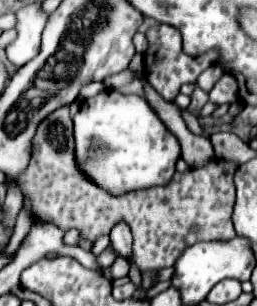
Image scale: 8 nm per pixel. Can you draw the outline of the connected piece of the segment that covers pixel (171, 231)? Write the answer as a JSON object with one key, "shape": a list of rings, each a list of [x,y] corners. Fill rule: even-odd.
{"shape":[[[61,106],[61,110],[55,110],[41,122],[37,128],[37,134],[33,138],[33,150],[29,166],[25,168],[25,174],[17,178],[17,184],[23,192],[23,198],[31,202],[31,214],[33,218],[41,222],[51,222],[59,226],[61,230],[79,230],[79,234],[93,242],[99,236],[109,235],[115,222],[127,222],[133,232],[133,260],[139,266],[139,270],[159,270],[173,266],[181,252],[197,242],[203,240],[231,240],[235,238],[231,214],[235,204],[235,184],[233,184],[233,172],[237,170],[235,164],[225,160],[213,160],[205,168],[189,170],[185,174],[175,172],[173,180],[165,188],[149,188],[149,190],[137,190],[129,192],[125,196],[109,196],[105,190],[89,182],[81,170],[75,164],[75,152],[73,152],[73,122],[69,116],[69,106]]]}

